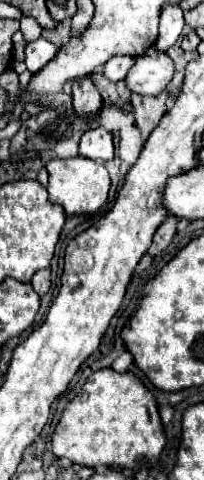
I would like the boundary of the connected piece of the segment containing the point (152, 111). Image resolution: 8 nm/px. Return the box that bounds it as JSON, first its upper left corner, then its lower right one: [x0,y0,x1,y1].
[132,95,168,139]

